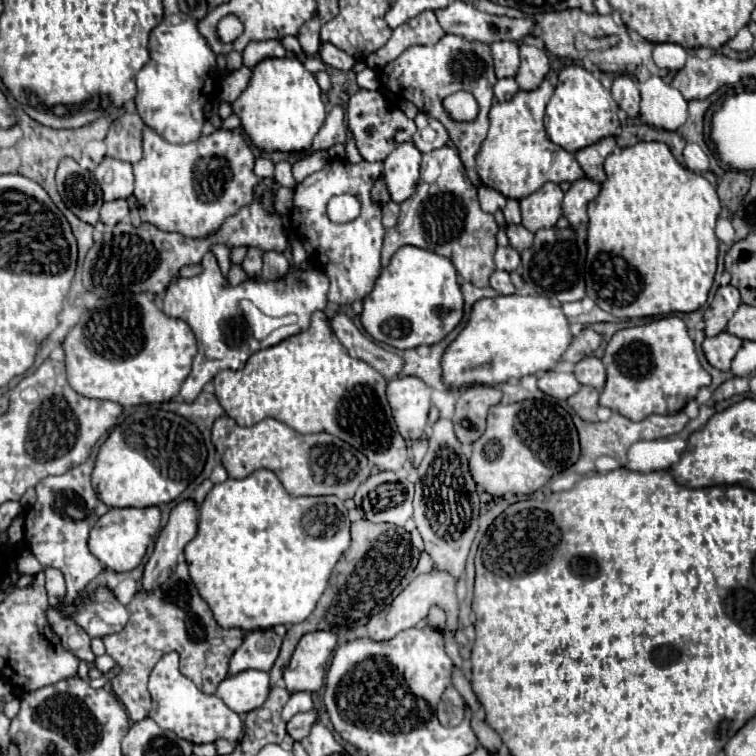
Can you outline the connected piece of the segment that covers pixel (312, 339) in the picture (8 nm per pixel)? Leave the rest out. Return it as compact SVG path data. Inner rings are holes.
M315 312L309 330L289 336L277 346L265 348L255 352L243 370L221 370L215 378L215 396L219 404L223 406L225 414L233 418L239 426L253 426L261 422L263 418L275 418L293 430L301 434L313 434L313 432L329 432L357 450L361 450L371 464L375 464L379 470L401 470L407 464L407 446L401 434L397 434L397 426L391 414L391 406L387 402L385 390L387 380L373 370L363 360L353 360L345 346L337 340L333 334L329 320L323 312Z

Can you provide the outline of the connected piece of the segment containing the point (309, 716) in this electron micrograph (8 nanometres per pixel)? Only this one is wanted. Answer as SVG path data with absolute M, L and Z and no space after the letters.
M309 710L309 712L303 712L303 714L295 714L287 722L287 734L293 740L301 740L301 738L305 738L309 734L313 722L317 722L317 712L315 710Z

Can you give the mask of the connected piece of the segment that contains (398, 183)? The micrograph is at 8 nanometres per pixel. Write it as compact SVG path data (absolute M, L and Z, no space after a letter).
M403 142L385 158L383 164L383 178L391 194L391 200L401 204L415 192L419 180L421 152L413 142Z

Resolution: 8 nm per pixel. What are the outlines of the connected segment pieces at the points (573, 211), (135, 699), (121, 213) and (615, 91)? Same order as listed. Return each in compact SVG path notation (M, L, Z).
M581 178L571 184L571 188L565 192L563 200L563 216L571 222L573 230L585 230L589 216L587 216L587 204L597 198L601 192L601 184L593 182L591 178Z
M181 560L171 578L153 592L139 592L127 606L129 622L127 626L111 636L105 636L107 654L121 666L121 674L111 680L113 692L125 704L127 714L133 722L145 720L151 708L151 696L147 692L147 680L157 664L157 660L177 650L181 654L183 676L193 680L199 690L213 694L221 680L229 674L229 658L243 642L243 630L239 628L221 628L211 614L207 602L199 596L187 562Z
M113 200L113 202L105 202L101 208L101 220L107 226L115 226L121 220L127 220L129 216L129 206L127 200Z
M617 76L617 80L611 86L611 94L613 100L619 104L619 108L623 108L627 112L629 118L637 118L639 116L639 88L637 82L631 80L631 76Z

